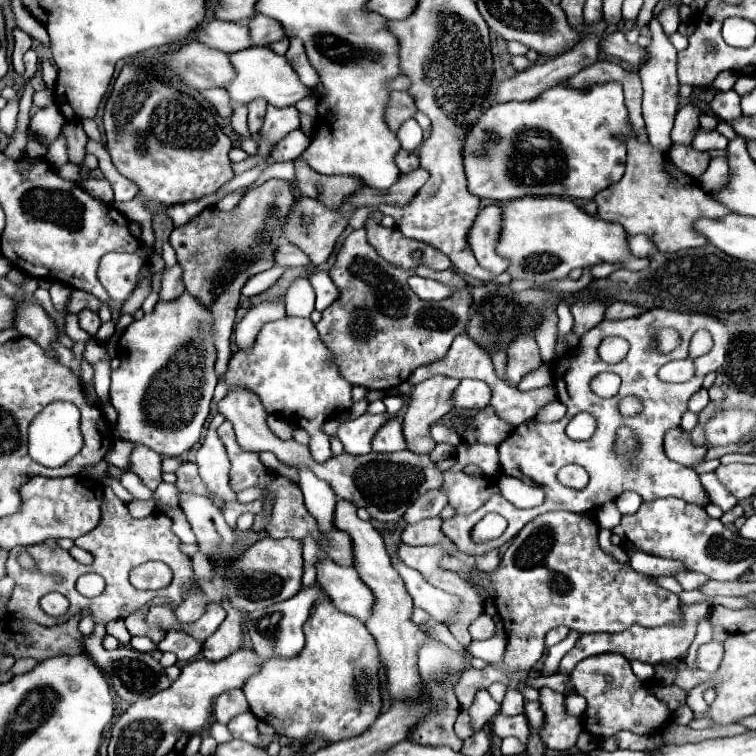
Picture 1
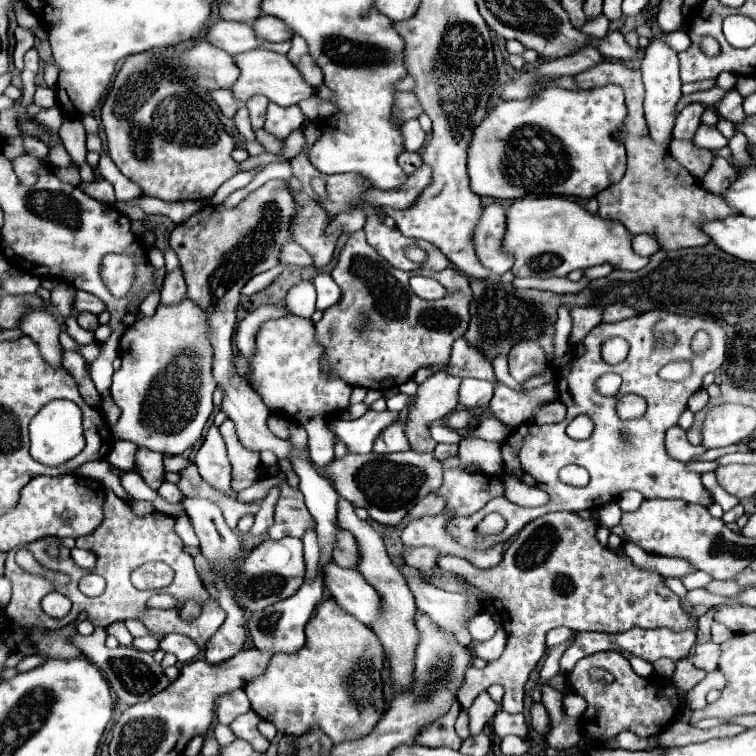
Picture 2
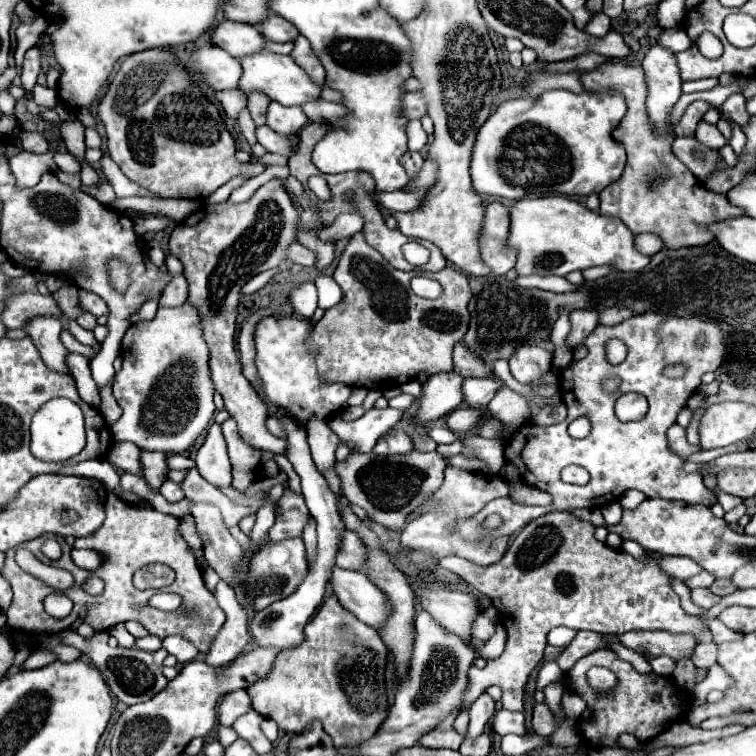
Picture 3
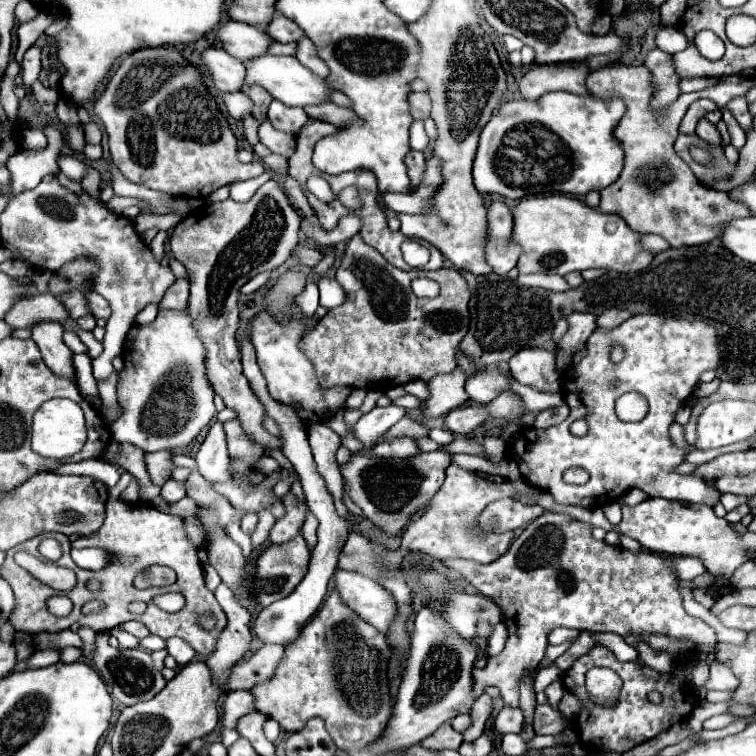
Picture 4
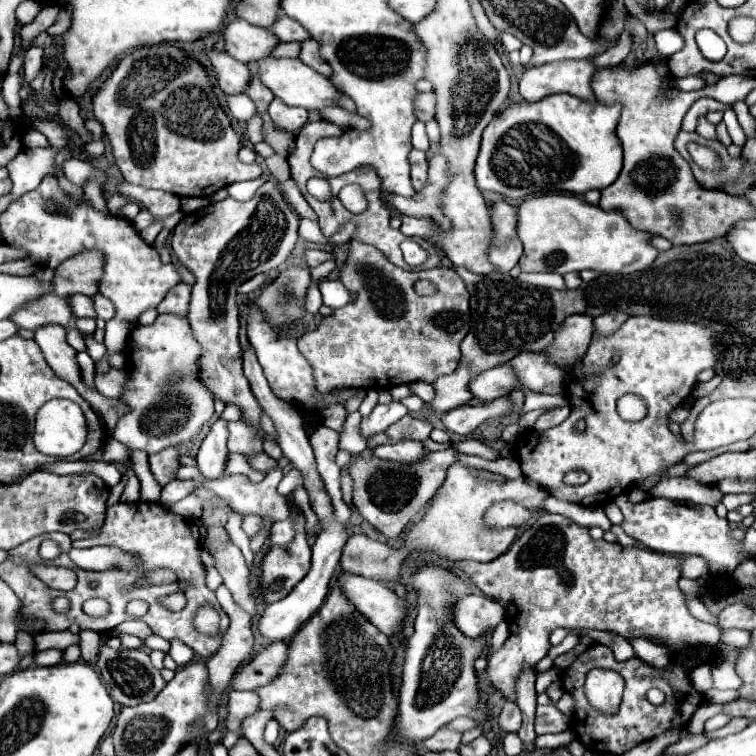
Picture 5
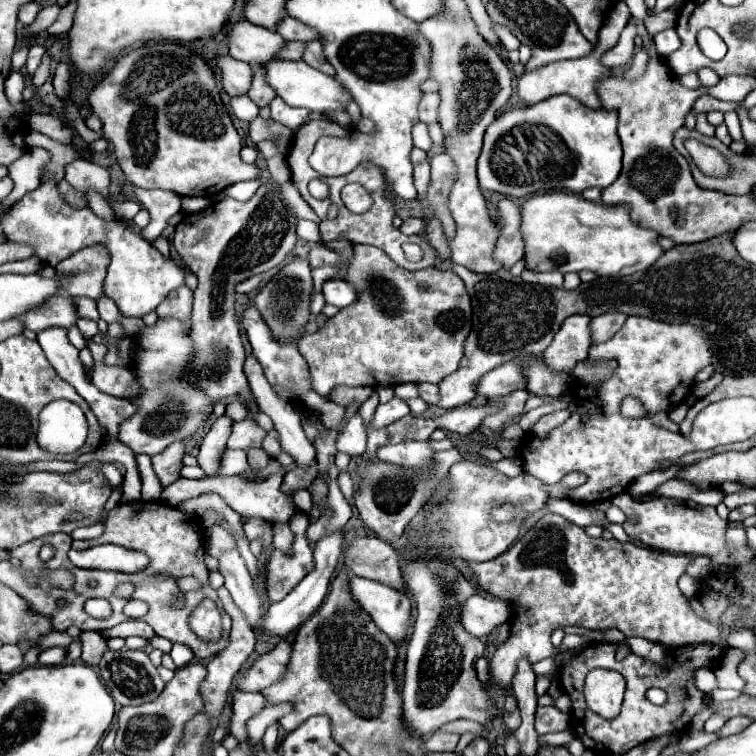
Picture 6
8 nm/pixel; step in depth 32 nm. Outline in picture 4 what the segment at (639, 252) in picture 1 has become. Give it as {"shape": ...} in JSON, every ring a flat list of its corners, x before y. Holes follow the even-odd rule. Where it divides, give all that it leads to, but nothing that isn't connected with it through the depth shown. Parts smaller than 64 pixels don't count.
{"shape":[[644,234,642,240,640,240,640,244,642,244,644,250,648,250,652,254,658,254,658,252,662,252,662,250,668,248,668,242,664,242,662,236,654,236,654,234]]}

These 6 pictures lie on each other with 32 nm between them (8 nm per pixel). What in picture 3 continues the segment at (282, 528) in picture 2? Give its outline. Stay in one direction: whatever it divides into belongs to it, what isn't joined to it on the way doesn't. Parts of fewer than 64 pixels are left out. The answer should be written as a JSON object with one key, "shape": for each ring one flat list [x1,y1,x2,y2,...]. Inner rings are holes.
{"shape":[[286,488,282,498,278,500,278,514,276,524,270,528,270,540,278,542,290,536,302,536,308,520,310,512,304,504,302,494,296,494,290,488]]}

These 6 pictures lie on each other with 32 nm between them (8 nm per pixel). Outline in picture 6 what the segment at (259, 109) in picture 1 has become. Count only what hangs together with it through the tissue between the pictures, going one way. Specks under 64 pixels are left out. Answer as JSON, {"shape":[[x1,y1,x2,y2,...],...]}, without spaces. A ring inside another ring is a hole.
{"shape":[[254,64,252,72,254,72,254,80,252,80,252,86,248,90,248,96,256,102,258,108,266,108,274,98,274,90,264,82,264,72,260,66]]}

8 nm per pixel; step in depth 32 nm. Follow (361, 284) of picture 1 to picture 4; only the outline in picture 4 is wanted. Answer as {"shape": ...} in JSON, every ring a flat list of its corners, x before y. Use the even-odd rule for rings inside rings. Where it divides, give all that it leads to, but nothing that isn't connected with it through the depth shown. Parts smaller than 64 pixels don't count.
{"shape":[[356,234,348,242,336,280,344,288,348,302,328,310,302,340,304,354,314,362,316,376,324,388,340,384,384,392,416,378,428,382,436,374,456,368,454,354,470,322,470,292,458,270,442,268,430,274,398,270],[418,276,436,280,442,288,440,296,414,296,410,282]]}

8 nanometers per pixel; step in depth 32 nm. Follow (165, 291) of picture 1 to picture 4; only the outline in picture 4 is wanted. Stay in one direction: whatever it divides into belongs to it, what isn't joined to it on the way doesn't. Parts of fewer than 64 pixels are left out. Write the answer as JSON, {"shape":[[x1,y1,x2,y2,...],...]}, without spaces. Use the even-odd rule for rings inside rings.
{"shape":[[176,278,176,284,172,284,172,288,168,288,164,298,160,300,160,308,182,310,186,306,188,306,188,280]]}

